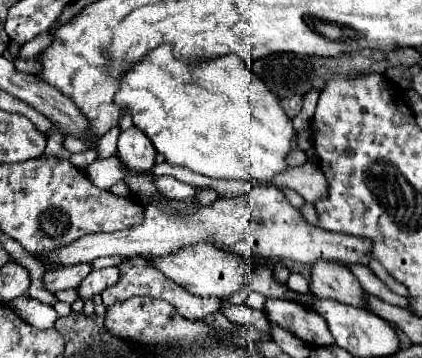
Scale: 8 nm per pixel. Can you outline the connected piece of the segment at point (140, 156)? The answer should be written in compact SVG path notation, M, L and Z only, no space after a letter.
M132 126L128 130L122 130L118 136L118 156L130 170L148 172L154 166L156 150L152 142Z

